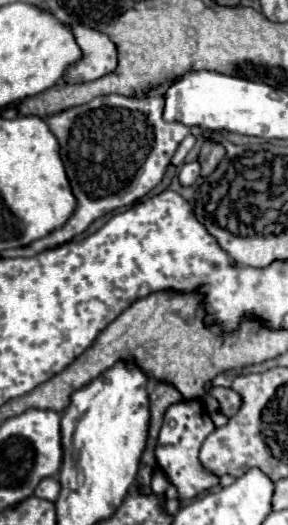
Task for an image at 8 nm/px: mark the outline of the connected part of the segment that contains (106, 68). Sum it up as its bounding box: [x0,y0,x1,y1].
[64,24,118,82]

